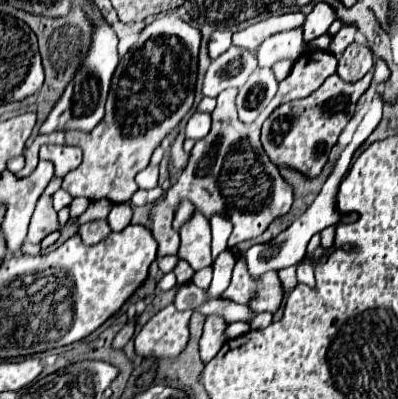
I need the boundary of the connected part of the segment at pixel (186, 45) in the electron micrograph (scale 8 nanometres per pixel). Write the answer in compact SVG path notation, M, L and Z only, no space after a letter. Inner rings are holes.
M160 16L140 32L140 38L120 60L106 100L106 114L92 132L62 130L46 136L36 136L24 150L26 166L16 172L18 178L32 174L38 165L42 144L70 144L84 152L82 164L68 172L62 188L74 198L84 196L88 200L110 200L114 204L128 202L138 190L134 176L148 166L154 148L178 126L182 116L192 108L196 66L198 66L200 32L174 16ZM138 72L138 78L136 78Z

